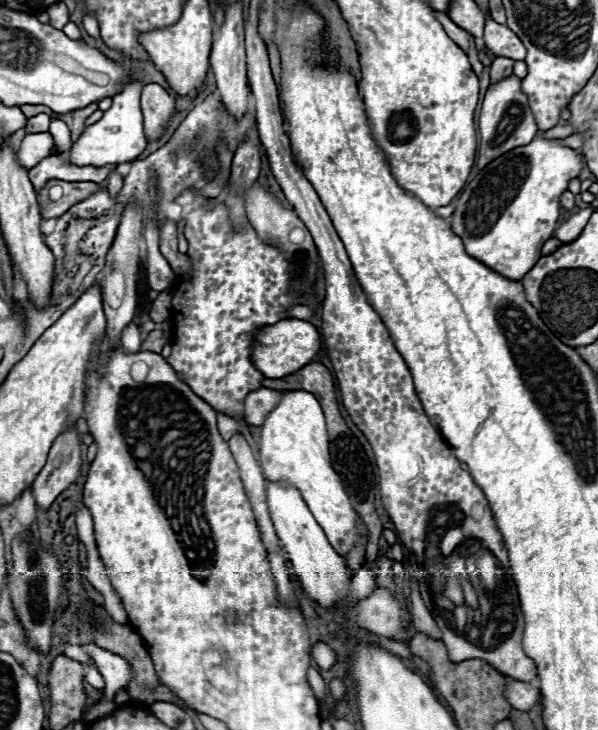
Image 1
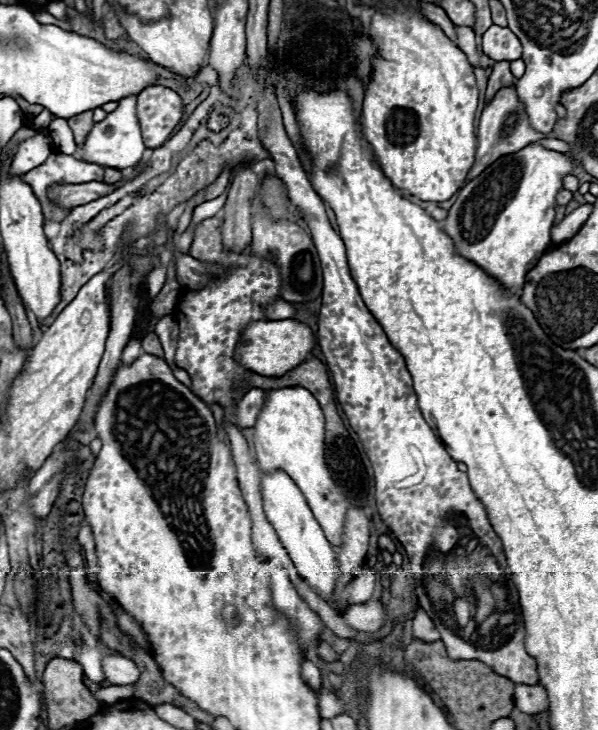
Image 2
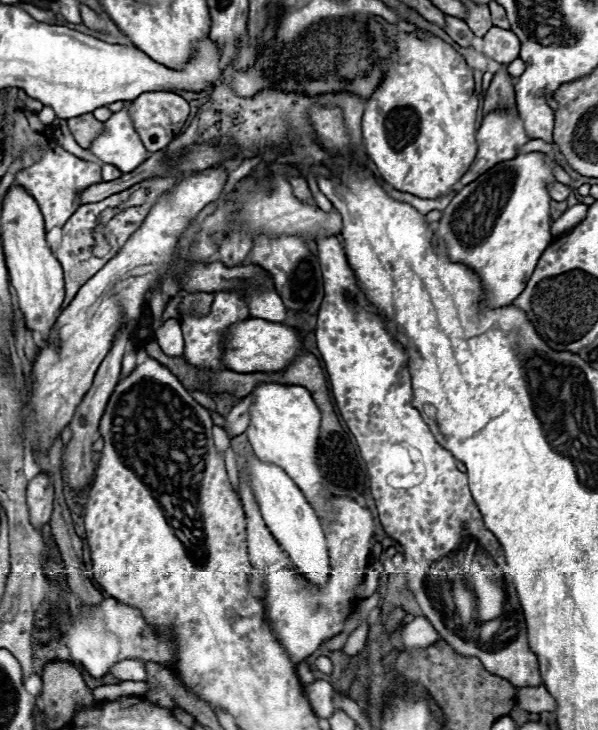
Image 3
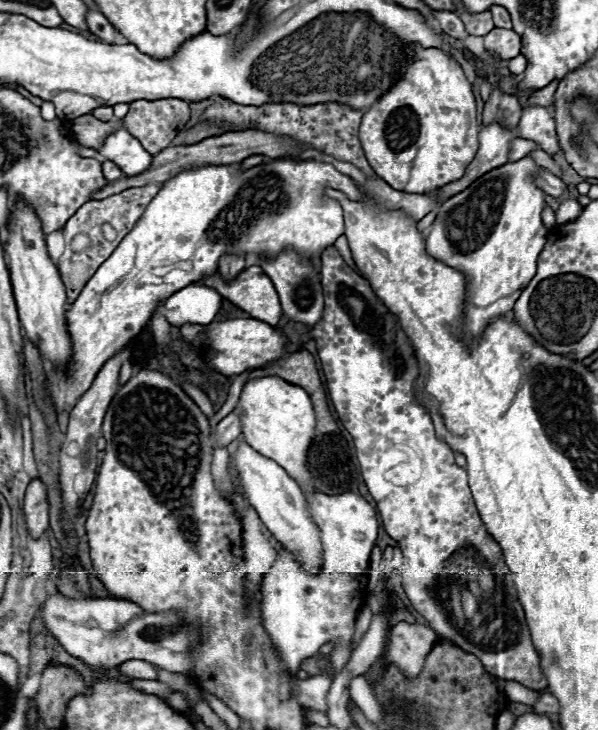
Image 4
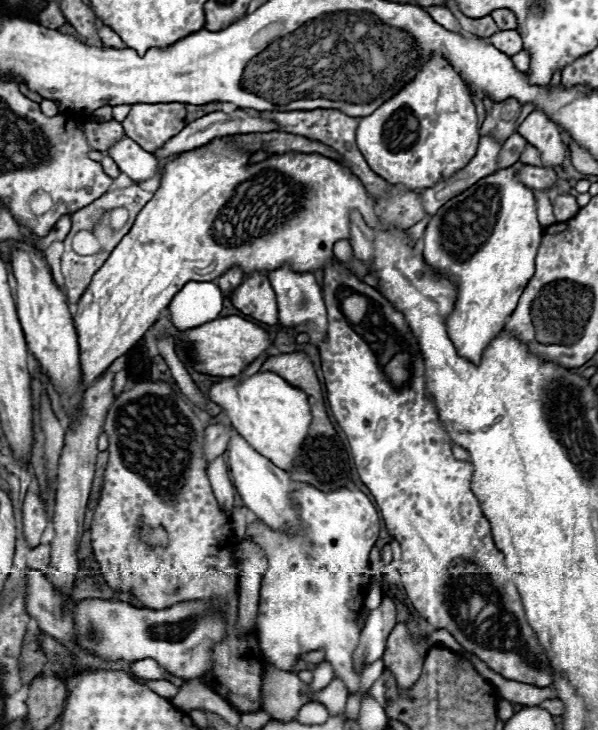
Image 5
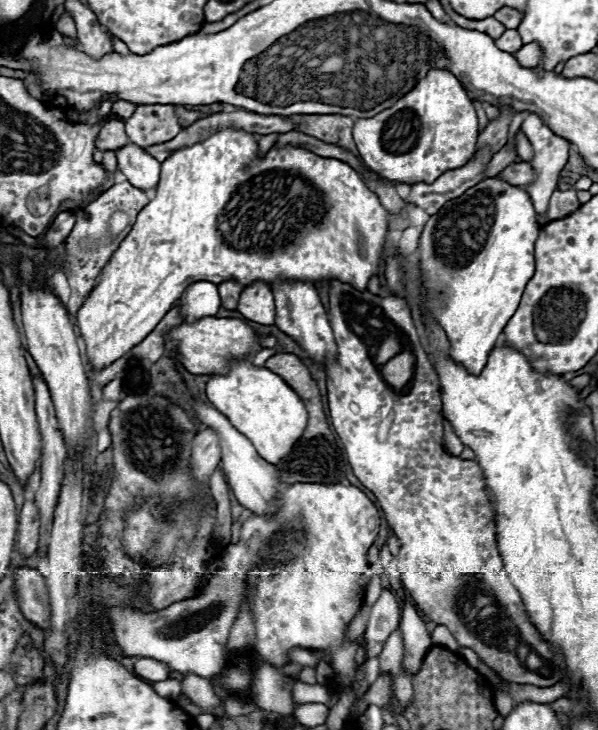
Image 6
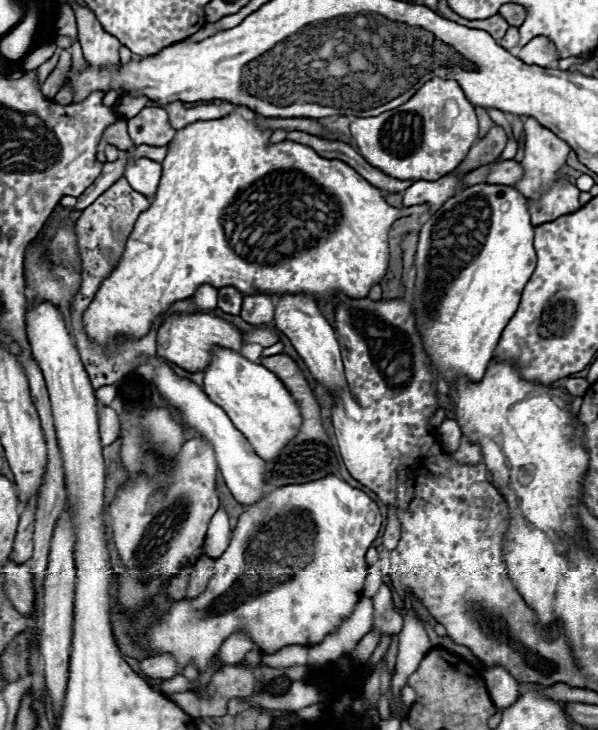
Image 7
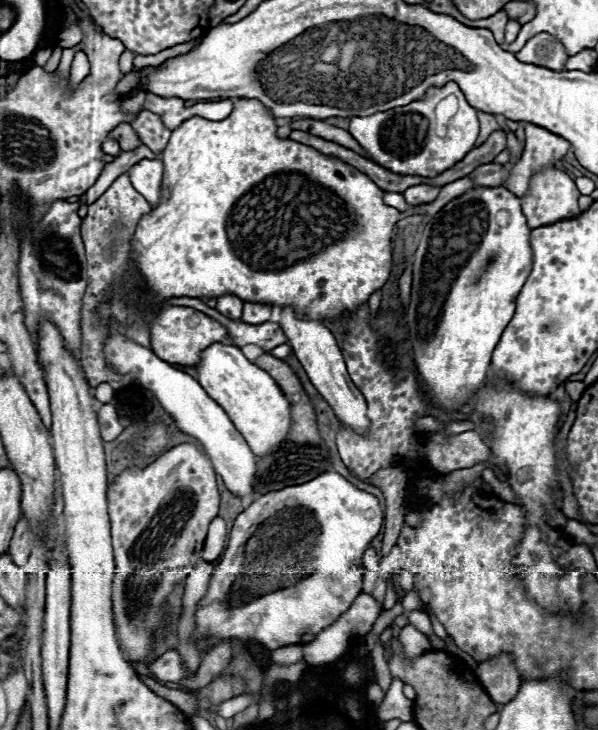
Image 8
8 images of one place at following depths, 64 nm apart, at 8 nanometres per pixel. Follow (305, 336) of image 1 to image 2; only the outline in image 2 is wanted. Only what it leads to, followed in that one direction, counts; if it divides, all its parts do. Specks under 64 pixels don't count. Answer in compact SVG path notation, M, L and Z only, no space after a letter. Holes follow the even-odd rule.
M256 320L242 330L242 338L234 350L234 360L246 370L262 376L282 376L288 368L302 364L314 348L312 330L296 320Z

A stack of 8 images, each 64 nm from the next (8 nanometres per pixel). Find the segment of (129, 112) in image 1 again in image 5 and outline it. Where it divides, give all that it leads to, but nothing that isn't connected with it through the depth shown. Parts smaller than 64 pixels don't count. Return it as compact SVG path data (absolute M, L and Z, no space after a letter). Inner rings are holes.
M128 136L118 140L108 154L132 182L146 182L158 174L158 158L142 150L134 140L128 140Z

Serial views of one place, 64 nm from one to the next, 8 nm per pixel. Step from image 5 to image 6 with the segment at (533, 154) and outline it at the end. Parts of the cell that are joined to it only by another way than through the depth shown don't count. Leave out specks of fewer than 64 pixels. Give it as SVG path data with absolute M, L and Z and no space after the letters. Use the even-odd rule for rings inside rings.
M522 130L516 132L516 152L518 152L518 156L524 158L526 162L532 158L532 146L530 146L530 142L528 142L528 138L524 136Z

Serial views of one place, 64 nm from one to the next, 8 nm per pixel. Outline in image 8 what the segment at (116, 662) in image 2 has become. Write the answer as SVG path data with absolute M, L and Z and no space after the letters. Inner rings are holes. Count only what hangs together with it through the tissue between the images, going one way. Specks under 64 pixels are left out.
M170 650L162 654L158 660L148 664L150 672L154 672L164 682L180 682L188 676L188 668L184 666L184 660L176 650Z

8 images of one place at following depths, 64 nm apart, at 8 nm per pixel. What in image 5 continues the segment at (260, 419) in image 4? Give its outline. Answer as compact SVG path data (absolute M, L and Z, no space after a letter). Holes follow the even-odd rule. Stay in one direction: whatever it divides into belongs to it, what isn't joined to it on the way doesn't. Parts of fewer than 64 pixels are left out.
M256 372L248 378L236 374L214 382L210 386L210 400L226 412L226 418L236 428L236 432L244 436L256 452L266 456L278 468L292 468L296 452L300 452L300 444L304 442L312 420L304 392L290 386L284 378L274 372Z

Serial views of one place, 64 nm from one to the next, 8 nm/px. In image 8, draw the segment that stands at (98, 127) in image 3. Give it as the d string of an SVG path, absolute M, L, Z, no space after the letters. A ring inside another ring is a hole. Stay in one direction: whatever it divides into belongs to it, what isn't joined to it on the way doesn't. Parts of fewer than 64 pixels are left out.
M120 124L120 126L116 126L116 128L110 132L110 136L112 136L114 140L118 140L118 144L120 144L120 148L122 148L124 152L136 150L138 146L142 146L138 134L134 132L134 128L132 128L130 124Z

